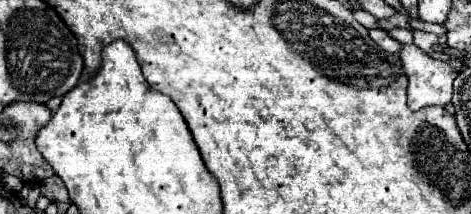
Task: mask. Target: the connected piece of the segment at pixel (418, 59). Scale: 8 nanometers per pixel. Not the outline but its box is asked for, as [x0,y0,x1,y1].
[400,44,454,110]

